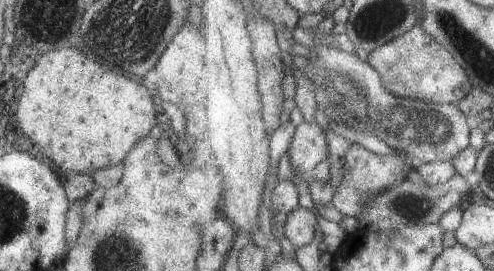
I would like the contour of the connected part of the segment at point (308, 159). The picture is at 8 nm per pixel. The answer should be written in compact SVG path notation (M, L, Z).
M319 123L299 125L290 147L292 166L299 174L313 174L319 163L330 157L329 141Z

